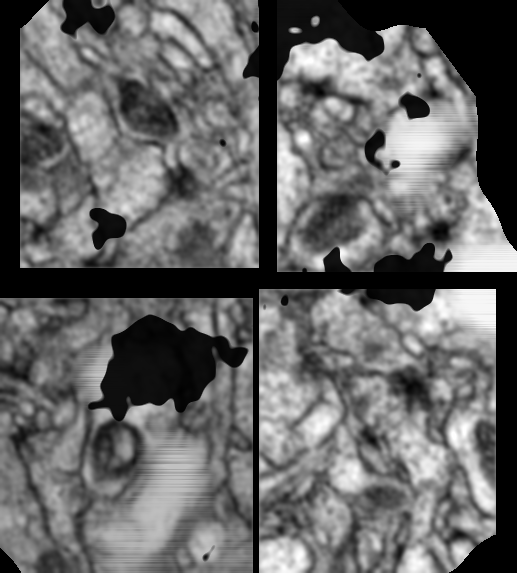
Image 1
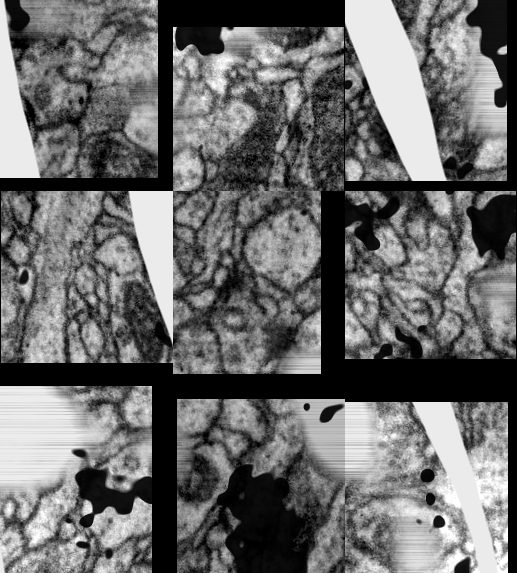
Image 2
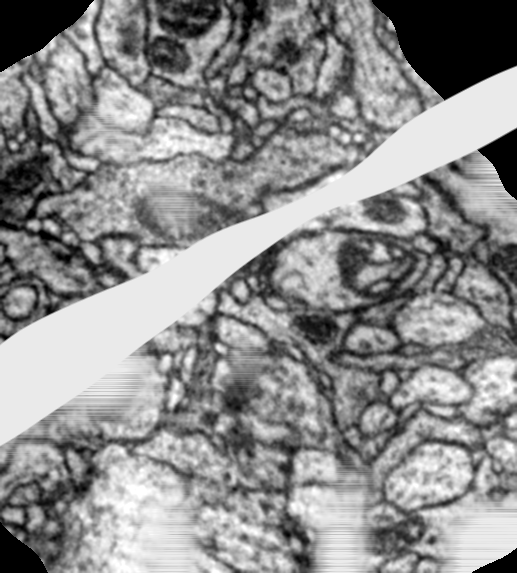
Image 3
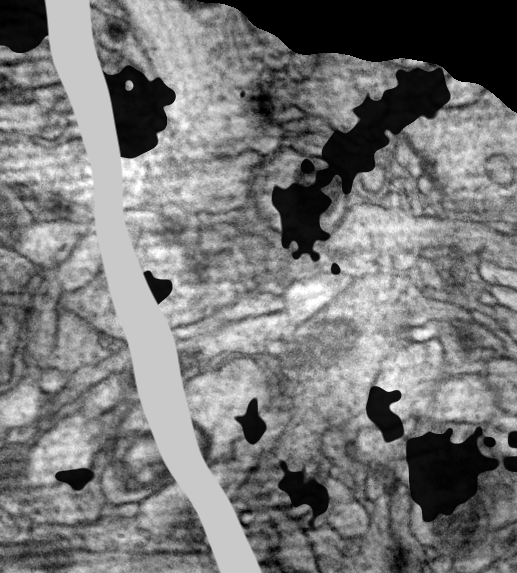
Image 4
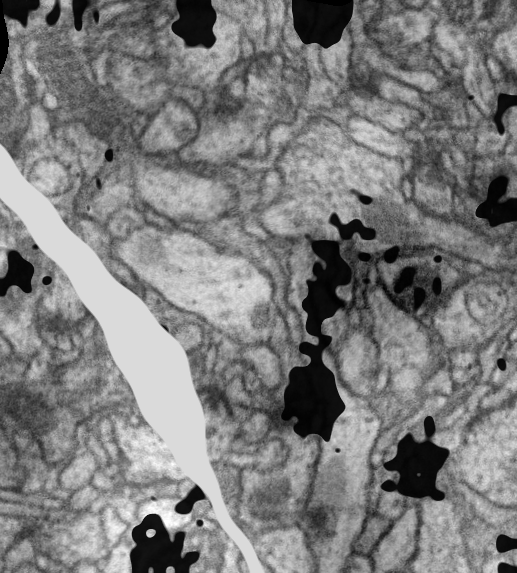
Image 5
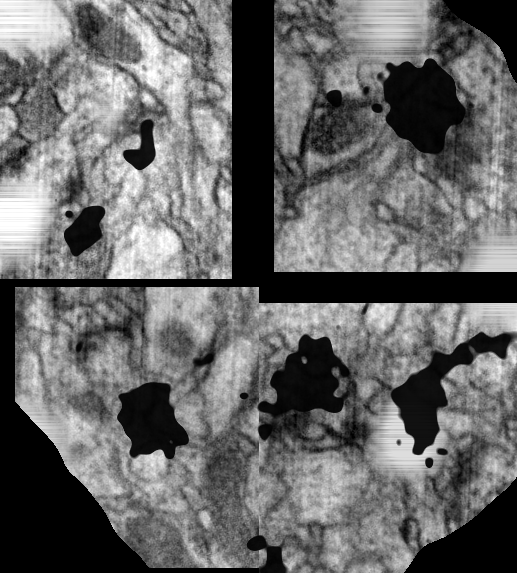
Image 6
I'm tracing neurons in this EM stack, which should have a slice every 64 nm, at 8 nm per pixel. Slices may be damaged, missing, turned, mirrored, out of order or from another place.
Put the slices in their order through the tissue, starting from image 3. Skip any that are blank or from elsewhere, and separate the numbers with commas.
3, 4, 1, 2, 6, 5

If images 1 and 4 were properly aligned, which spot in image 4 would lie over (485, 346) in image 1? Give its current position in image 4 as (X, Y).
(141, 56)

